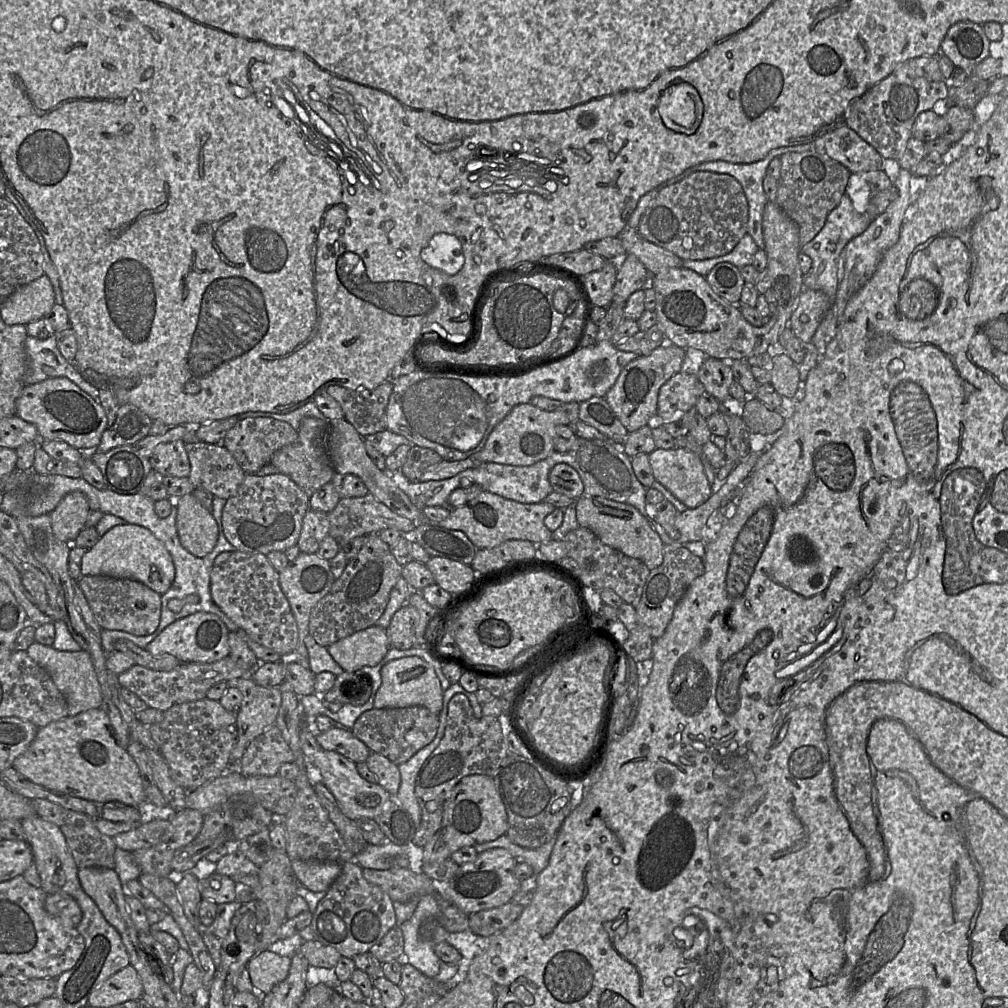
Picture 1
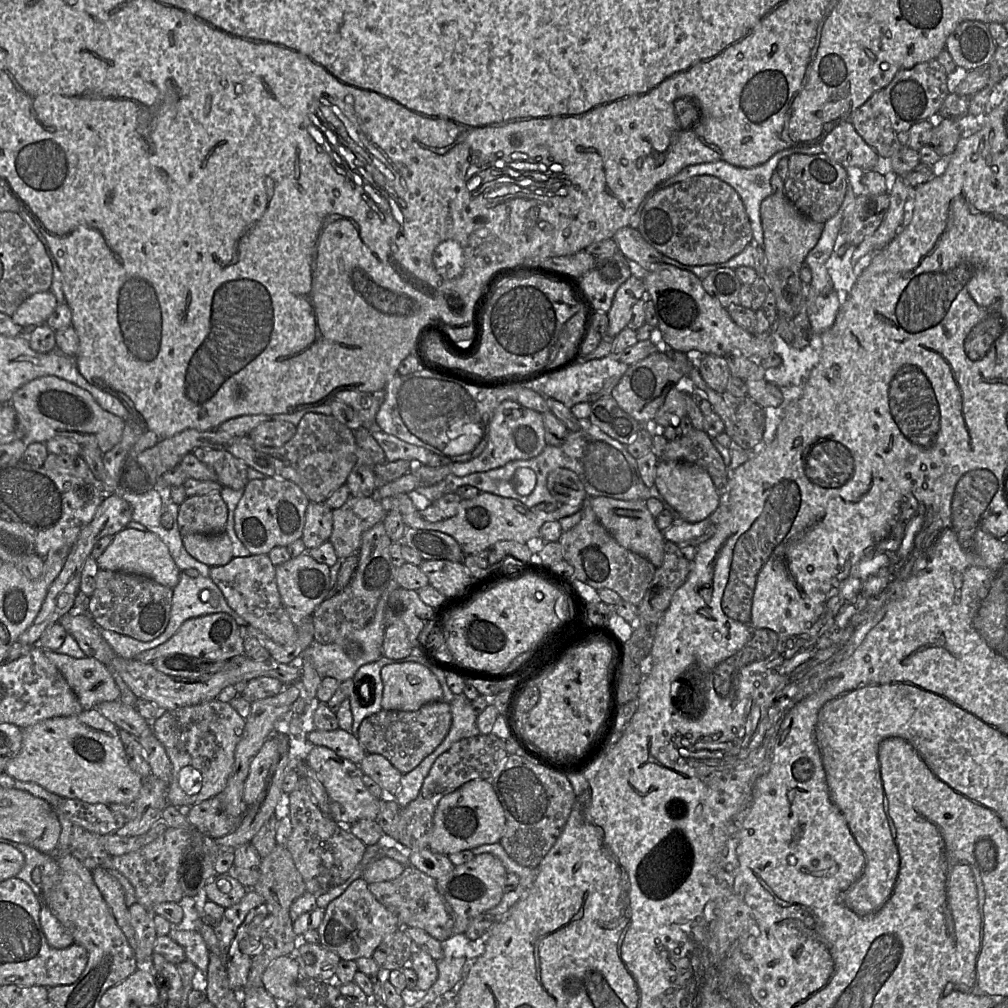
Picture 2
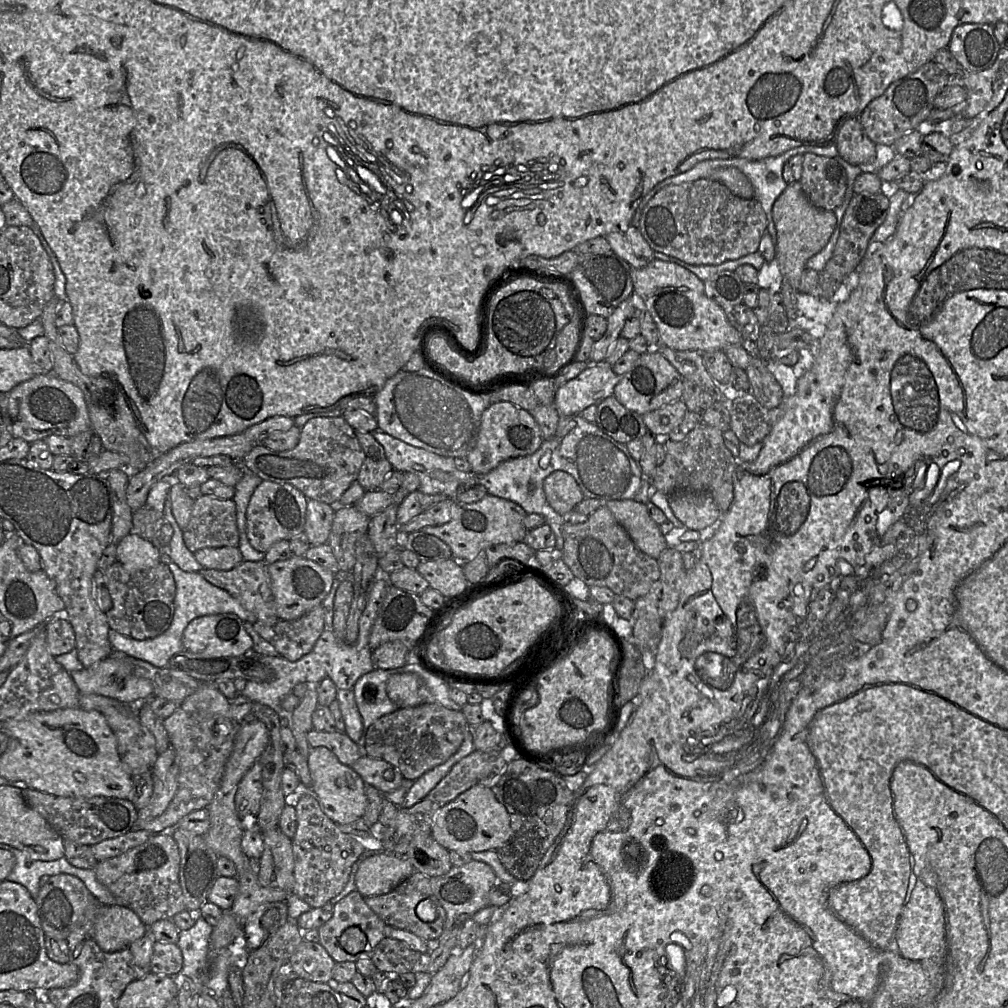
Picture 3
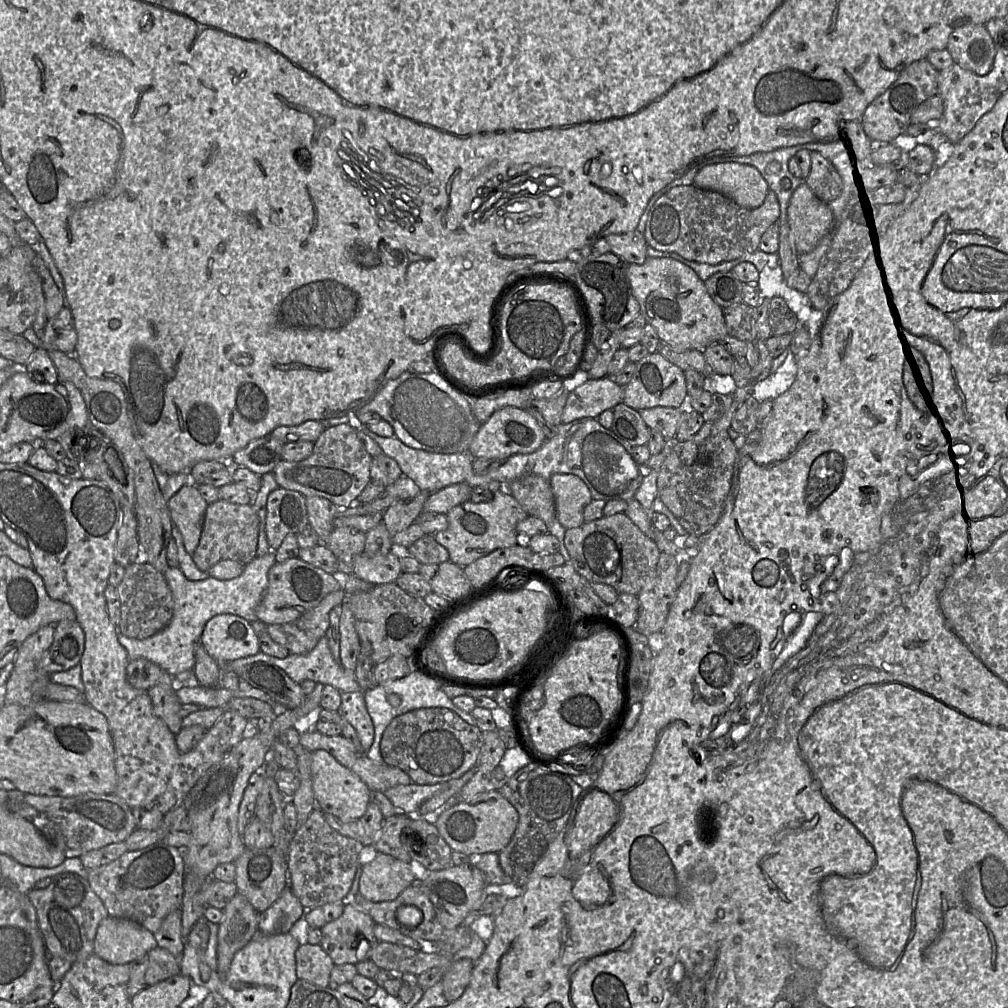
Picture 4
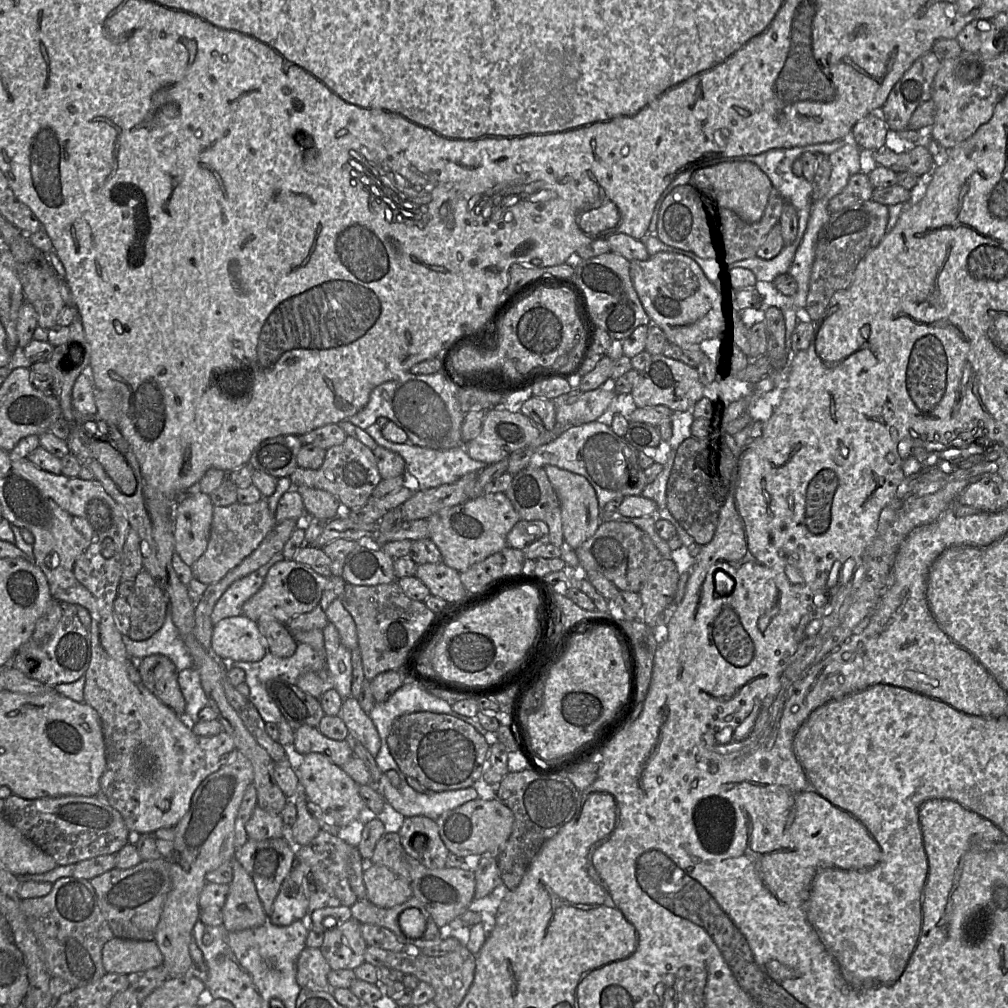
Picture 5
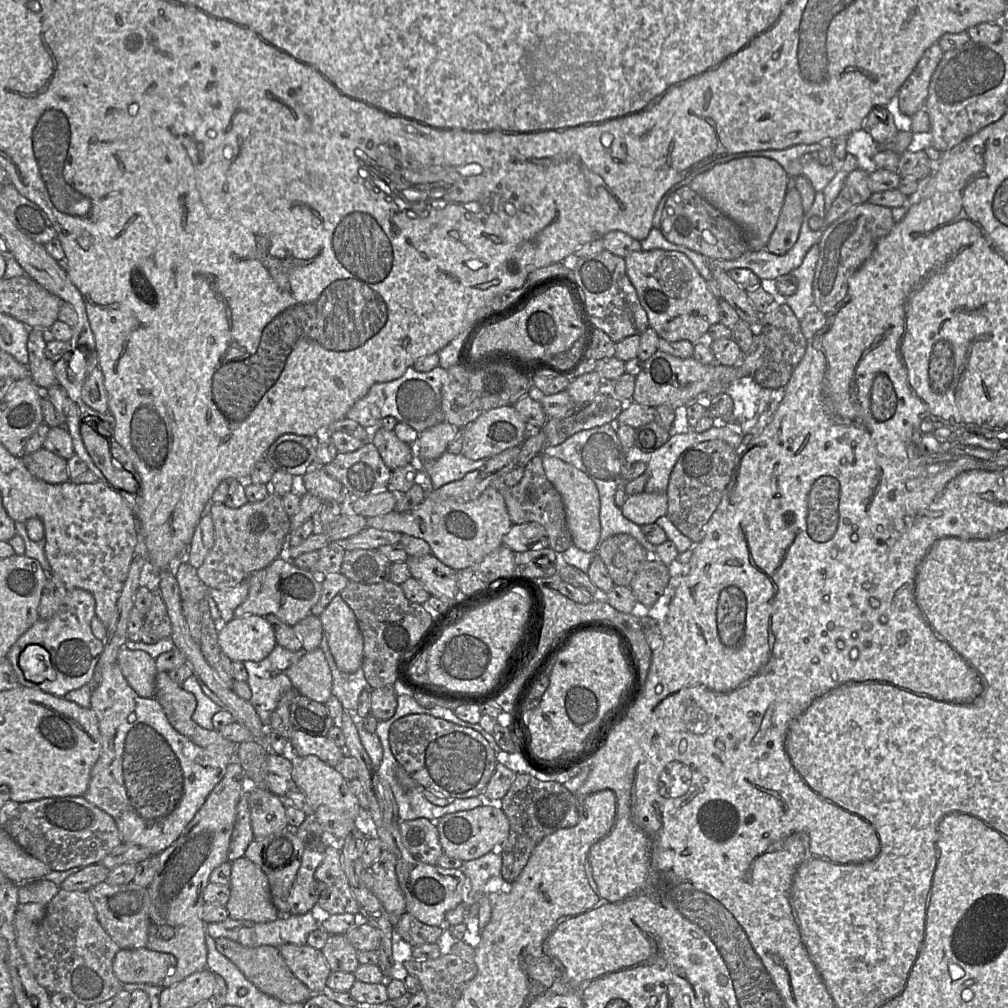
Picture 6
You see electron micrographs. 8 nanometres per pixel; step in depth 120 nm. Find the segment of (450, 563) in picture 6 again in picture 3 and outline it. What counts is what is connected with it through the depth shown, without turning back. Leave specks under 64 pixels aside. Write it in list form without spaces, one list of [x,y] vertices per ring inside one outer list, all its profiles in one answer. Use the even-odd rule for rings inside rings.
[[[487,494],[474,503],[455,502],[451,520],[442,525],[432,525],[420,531],[435,535],[451,548],[453,559],[461,563],[474,559],[478,553],[490,546],[503,543],[523,542],[527,529],[524,518],[527,512],[517,503]]]

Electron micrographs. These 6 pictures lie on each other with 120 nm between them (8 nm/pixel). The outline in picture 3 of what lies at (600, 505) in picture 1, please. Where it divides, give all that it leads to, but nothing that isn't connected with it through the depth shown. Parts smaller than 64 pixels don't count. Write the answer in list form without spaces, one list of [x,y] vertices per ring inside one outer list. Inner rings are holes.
[[[628,499],[607,501],[605,506],[624,527],[640,551],[654,559],[659,558],[667,543],[659,525],[649,516],[646,504]]]

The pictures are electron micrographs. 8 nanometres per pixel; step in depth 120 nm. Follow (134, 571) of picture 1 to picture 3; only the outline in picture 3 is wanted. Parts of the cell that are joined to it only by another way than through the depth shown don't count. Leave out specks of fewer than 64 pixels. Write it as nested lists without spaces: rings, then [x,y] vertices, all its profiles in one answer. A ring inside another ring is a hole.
[[[130,533],[116,544],[117,561],[135,569],[147,569],[161,562],[162,552],[149,541]]]

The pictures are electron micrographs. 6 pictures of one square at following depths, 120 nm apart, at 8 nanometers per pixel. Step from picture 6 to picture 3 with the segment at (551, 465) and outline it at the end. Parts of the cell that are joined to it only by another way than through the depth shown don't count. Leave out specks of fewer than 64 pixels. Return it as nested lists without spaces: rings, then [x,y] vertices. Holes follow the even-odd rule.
[[[565,471],[548,475],[544,480],[544,492],[549,505],[562,516],[585,498],[574,477]]]

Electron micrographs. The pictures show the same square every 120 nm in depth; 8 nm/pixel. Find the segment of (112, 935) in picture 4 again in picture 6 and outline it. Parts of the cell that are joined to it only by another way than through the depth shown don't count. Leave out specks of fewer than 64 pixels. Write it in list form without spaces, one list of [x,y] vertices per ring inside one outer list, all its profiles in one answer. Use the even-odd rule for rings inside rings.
[[[148,948],[120,949],[113,960],[113,972],[122,984],[150,984],[162,986],[163,980],[176,967],[176,958]]]

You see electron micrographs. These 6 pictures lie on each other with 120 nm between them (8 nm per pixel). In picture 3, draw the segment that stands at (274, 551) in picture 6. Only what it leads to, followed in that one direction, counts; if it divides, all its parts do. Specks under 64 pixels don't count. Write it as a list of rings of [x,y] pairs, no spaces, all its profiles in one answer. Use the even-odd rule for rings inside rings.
[[[201,495],[194,500],[189,523],[182,533],[184,543],[192,553],[203,548],[238,547],[235,502]]]

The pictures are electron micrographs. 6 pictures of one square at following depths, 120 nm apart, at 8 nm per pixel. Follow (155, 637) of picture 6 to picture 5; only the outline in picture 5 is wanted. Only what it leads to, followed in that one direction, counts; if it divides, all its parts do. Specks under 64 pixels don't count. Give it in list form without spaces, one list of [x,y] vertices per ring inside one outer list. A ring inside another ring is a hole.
[[[145,569],[135,577],[133,592],[126,601],[130,615],[128,636],[131,639],[146,640],[162,627],[168,605],[167,595]]]

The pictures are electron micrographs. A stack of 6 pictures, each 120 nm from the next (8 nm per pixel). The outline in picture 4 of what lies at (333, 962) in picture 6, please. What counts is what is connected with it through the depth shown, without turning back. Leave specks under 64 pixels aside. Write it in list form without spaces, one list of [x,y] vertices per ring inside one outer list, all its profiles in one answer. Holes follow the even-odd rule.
[[[352,902],[346,903],[343,914],[321,928],[321,947],[331,957],[335,965],[357,964],[370,960],[378,944],[374,934],[375,921],[367,913],[357,908]]]

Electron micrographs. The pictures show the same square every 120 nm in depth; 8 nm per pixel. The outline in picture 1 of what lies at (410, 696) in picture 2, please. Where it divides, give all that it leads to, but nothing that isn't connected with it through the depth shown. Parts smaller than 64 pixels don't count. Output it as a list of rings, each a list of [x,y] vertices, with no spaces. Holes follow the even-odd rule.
[[[417,656],[403,657],[386,663],[381,669],[381,686],[378,689],[374,708],[405,708],[423,706],[439,714],[443,706],[444,691],[434,668]]]

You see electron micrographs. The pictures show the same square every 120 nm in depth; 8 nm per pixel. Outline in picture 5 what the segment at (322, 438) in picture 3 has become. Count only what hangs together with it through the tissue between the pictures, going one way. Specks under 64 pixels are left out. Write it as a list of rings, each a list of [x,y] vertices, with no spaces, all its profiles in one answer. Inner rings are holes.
[[[348,435],[343,443],[326,450],[325,460],[320,468],[297,467],[289,479],[295,487],[306,486],[325,490],[333,494],[345,508],[350,509],[364,506],[374,488],[382,480],[373,451],[358,439]]]

